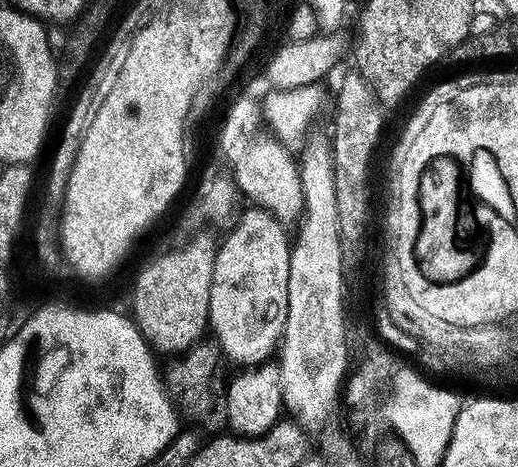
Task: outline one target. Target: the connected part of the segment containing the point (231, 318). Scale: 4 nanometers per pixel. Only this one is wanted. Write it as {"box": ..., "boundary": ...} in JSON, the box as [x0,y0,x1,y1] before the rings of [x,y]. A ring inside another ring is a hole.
{"box":[209,206,291,367],"boundary":[[[251,206],[240,217],[234,229],[217,246],[210,287],[209,330],[227,362],[238,367],[265,364],[281,344],[287,319],[288,277],[290,275],[291,240],[285,224],[260,207]]]}

